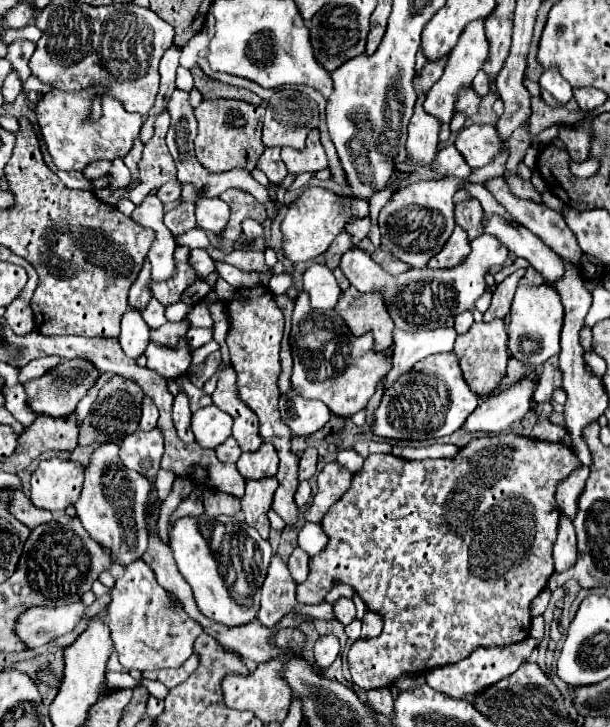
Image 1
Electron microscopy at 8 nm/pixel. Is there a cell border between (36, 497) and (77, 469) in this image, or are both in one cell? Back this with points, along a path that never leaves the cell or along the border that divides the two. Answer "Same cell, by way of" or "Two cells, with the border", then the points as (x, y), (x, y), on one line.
Same cell, by way of (58, 487)

